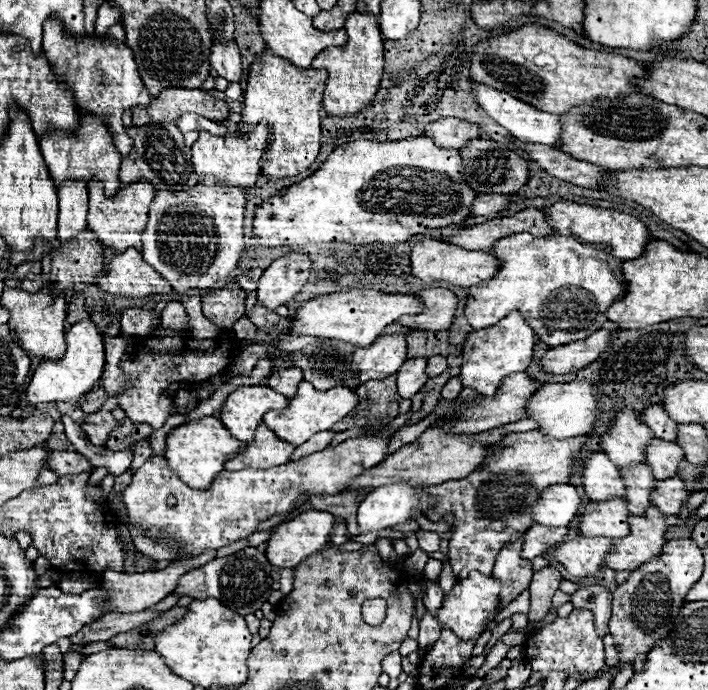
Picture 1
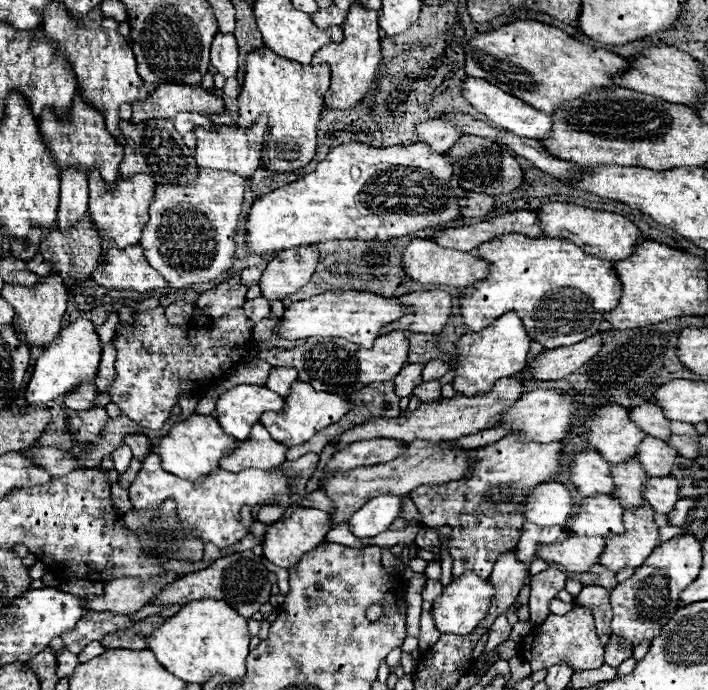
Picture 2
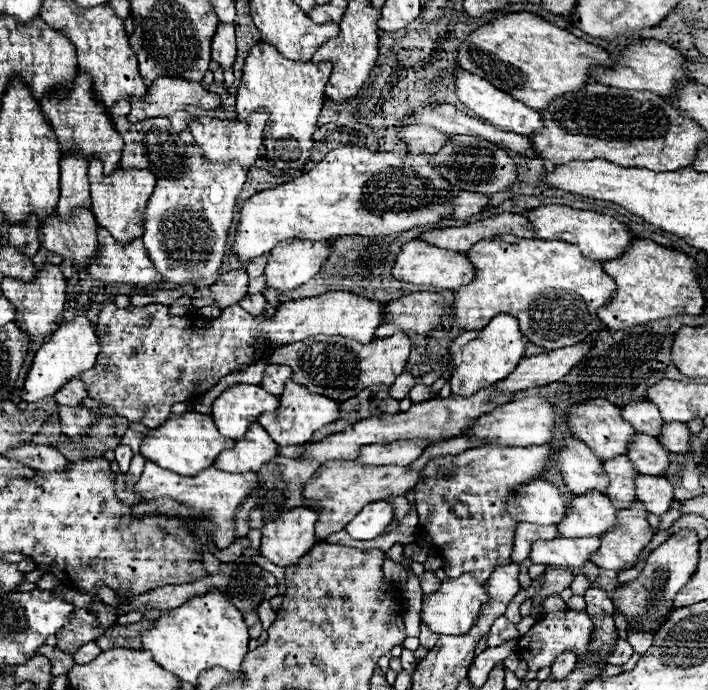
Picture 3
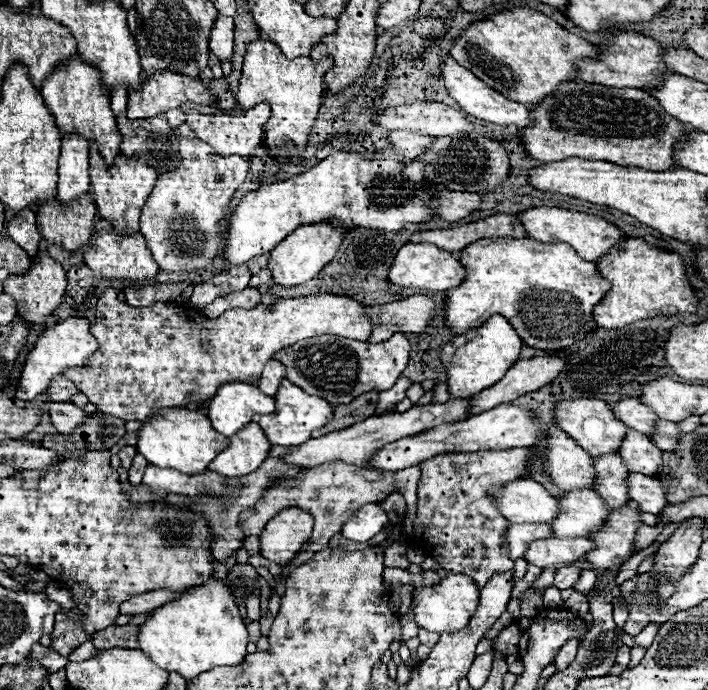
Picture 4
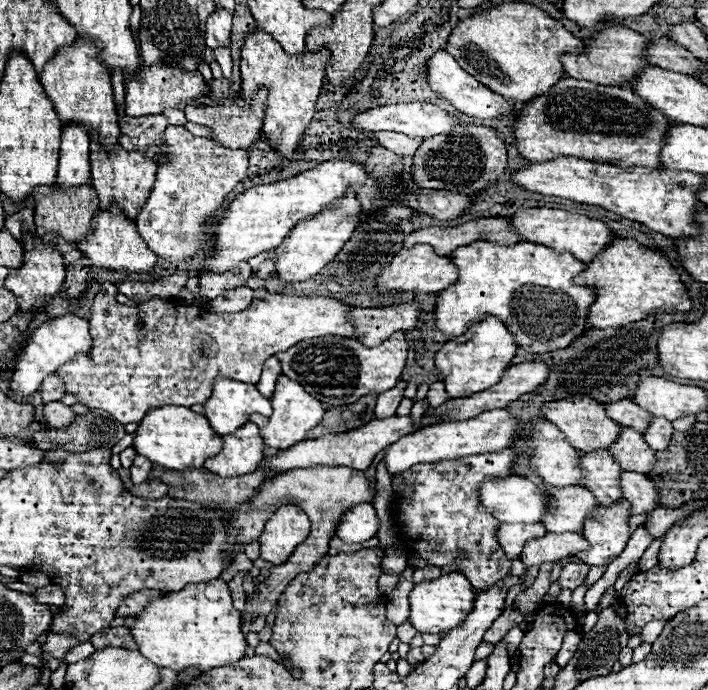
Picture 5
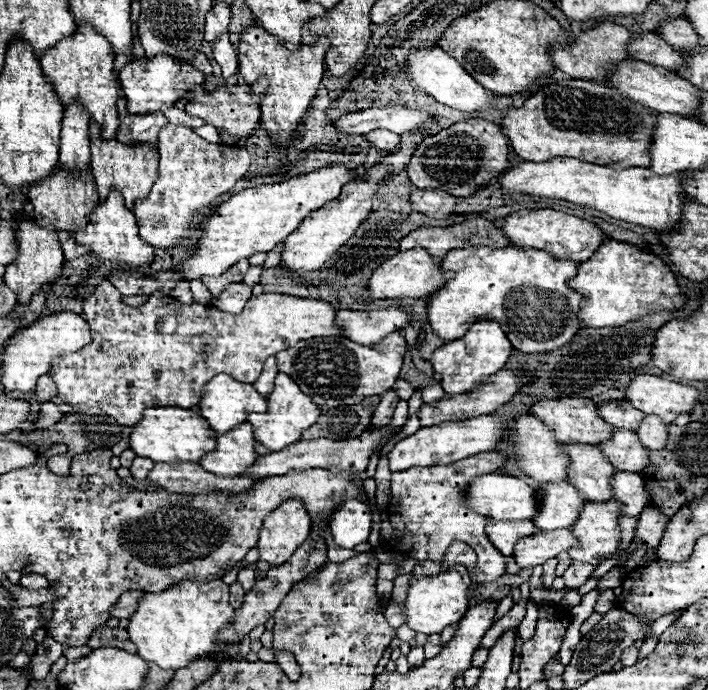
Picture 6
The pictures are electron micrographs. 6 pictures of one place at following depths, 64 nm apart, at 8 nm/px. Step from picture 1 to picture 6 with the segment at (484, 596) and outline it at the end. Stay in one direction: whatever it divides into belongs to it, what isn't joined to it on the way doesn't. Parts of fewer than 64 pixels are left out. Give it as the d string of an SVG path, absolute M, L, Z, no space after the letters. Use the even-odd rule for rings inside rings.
M442 572L440 576L412 576L406 596L406 624L422 634L438 634L464 618L468 610L468 586L458 572Z

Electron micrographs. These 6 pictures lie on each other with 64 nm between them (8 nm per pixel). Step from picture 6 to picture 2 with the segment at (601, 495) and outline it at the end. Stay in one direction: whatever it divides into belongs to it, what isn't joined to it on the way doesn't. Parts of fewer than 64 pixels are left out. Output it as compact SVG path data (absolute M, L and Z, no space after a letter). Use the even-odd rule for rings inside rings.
M630 460L622 464L612 464L612 476L616 482L616 492L612 496L618 498L626 510L636 512L644 504L642 490L648 474L636 460Z

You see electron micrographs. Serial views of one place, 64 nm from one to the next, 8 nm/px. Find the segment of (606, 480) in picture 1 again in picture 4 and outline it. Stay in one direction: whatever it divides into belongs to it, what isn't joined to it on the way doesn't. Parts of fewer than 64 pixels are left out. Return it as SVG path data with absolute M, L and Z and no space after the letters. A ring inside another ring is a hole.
M554 426L548 428L546 436L546 470L552 482L566 492L592 488L596 484L594 458Z

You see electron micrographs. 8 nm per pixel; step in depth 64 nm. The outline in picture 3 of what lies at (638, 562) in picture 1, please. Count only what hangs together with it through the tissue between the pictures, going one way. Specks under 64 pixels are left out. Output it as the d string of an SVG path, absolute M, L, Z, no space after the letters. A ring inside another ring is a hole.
M640 502L632 504L632 508L618 510L620 528L608 536L600 536L602 546L600 552L592 556L592 562L604 570L622 570L638 564L638 556L654 538L646 516L648 512Z

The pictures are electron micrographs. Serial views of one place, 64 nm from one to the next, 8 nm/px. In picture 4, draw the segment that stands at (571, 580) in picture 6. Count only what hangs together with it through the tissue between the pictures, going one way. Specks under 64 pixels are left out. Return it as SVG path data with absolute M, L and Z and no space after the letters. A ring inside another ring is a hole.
M574 564L574 566L564 566L564 568L556 570L556 574L554 574L554 584L552 584L552 586L556 586L558 590L574 588L574 584L576 584L578 578L580 578L580 574L582 574L582 566L578 566L578 564Z

